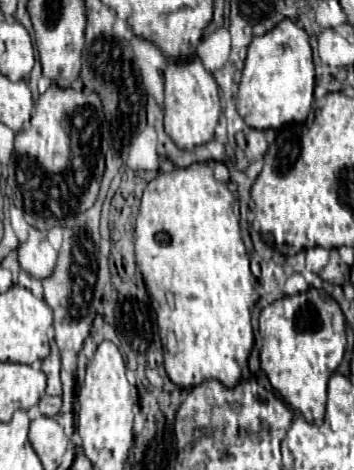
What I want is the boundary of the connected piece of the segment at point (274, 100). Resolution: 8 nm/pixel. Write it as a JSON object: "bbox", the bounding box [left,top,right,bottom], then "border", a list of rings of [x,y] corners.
{"bbox":[237,19,315,129],"border":[[[283,19],[275,29],[251,41],[237,93],[237,111],[253,129],[277,129],[285,123],[303,123],[313,105],[313,85],[315,69],[309,35],[291,19]]]}

